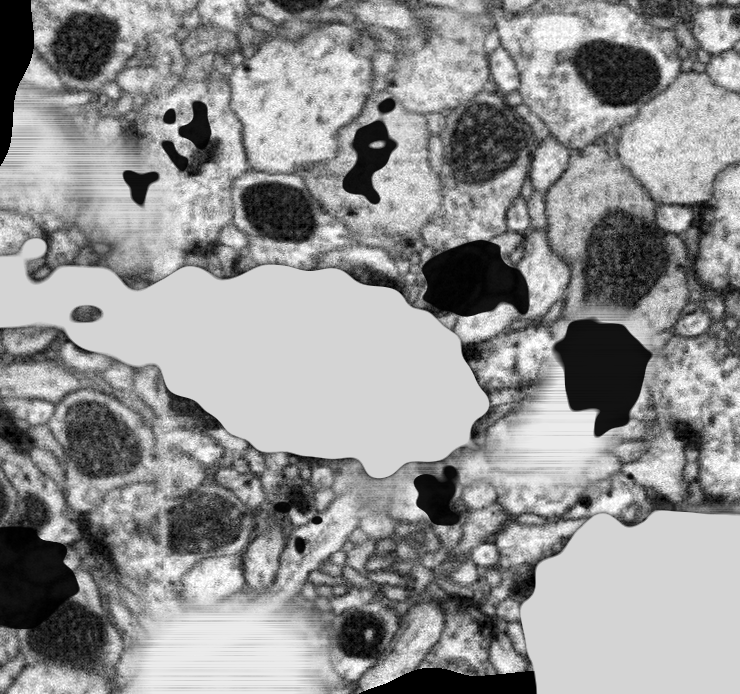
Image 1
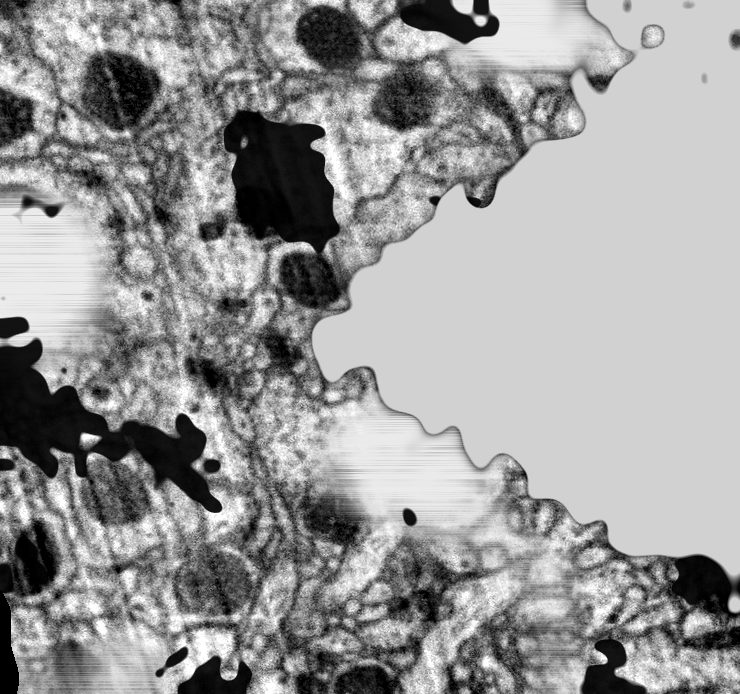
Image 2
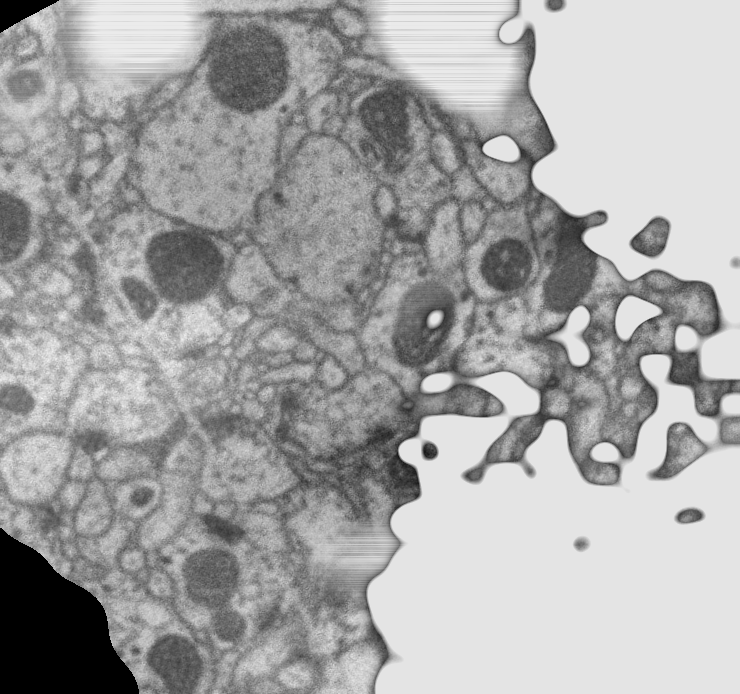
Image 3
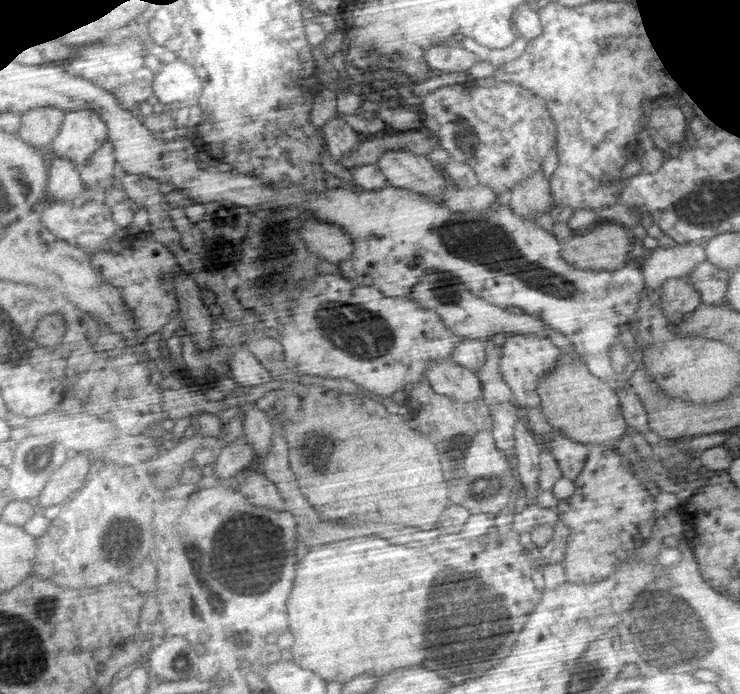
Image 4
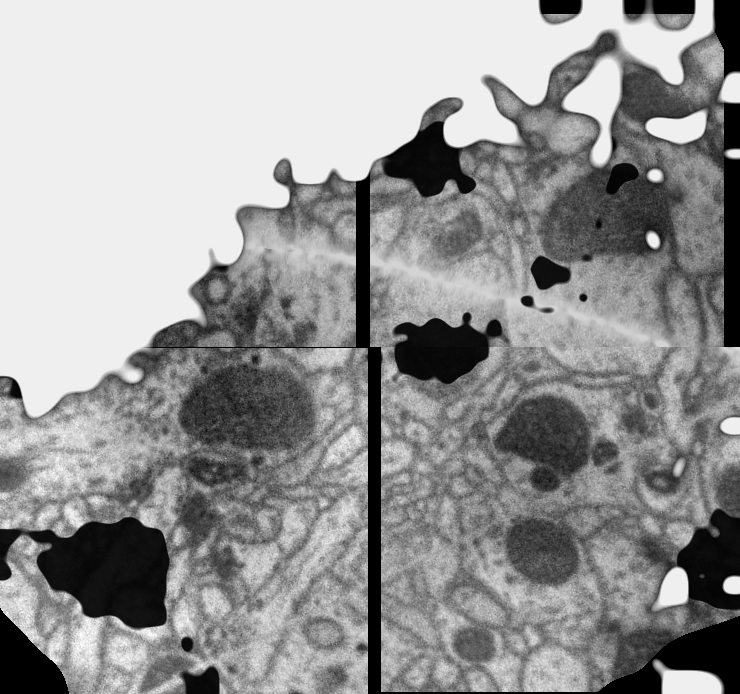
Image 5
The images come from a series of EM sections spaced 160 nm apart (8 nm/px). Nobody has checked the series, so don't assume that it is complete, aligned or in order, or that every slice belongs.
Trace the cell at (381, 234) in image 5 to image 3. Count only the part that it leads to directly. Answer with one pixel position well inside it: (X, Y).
(445, 245)

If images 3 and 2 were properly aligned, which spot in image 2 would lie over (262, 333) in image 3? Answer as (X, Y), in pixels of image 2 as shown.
(287, 320)

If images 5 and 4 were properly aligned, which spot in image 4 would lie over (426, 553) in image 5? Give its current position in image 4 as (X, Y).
(124, 425)

